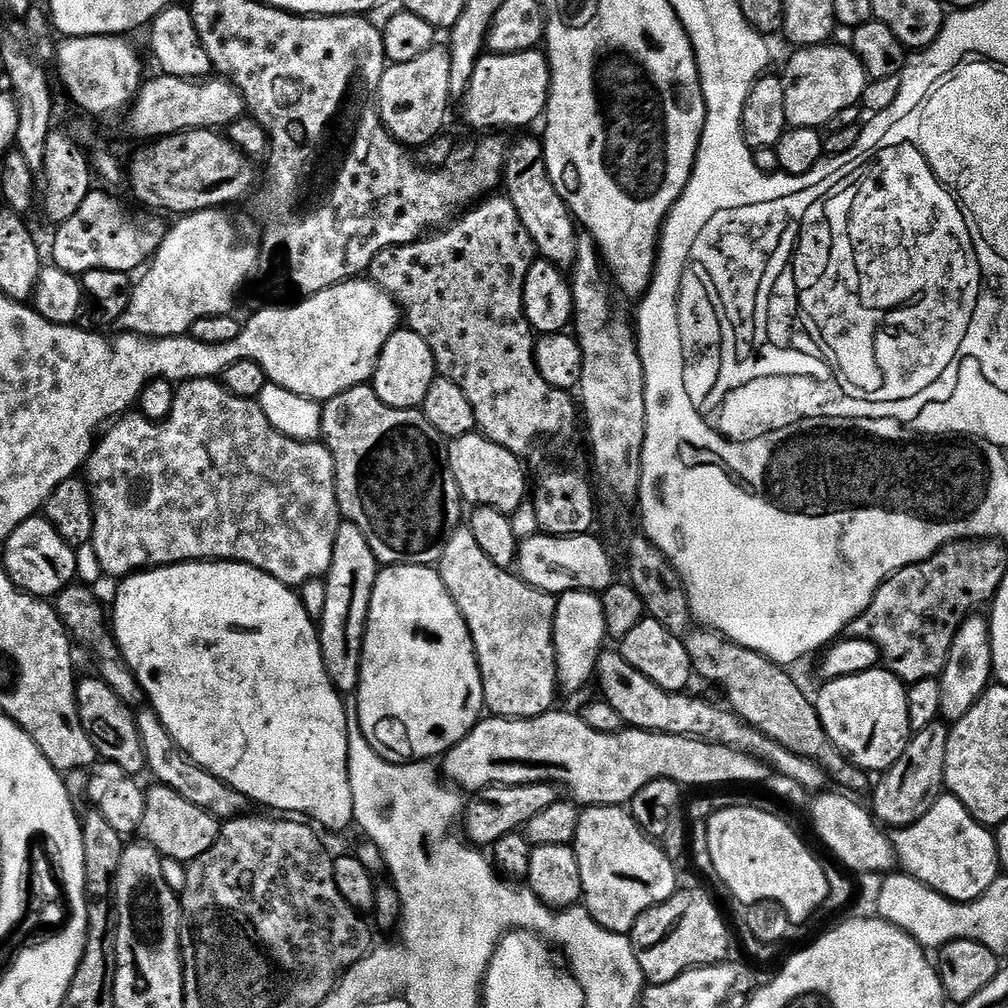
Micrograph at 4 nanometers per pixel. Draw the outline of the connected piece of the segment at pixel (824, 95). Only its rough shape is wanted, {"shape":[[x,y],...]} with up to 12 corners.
{"shape":[[797,47],[782,71],[789,128],[827,129],[863,101],[851,47]]}

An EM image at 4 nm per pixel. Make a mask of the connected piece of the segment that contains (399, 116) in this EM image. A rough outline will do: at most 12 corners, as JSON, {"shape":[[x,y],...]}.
{"shape":[[450,52],[389,63],[380,123],[405,146],[445,131]]}

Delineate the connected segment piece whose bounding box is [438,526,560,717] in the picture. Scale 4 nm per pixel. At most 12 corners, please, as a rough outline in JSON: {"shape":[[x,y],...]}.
{"shape":[[468,526],[440,577],[472,631],[487,711],[538,716],[560,686],[557,597]]}

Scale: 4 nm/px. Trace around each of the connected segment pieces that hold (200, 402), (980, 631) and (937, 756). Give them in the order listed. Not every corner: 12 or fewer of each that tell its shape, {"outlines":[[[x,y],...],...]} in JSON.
{"outlines":[[[219,379],[88,457],[110,575],[332,565],[327,444]],[[987,615],[967,616],[938,677],[941,717],[970,712],[994,680]],[[949,725],[909,739],[875,781],[871,811],[899,830],[944,788]]]}

